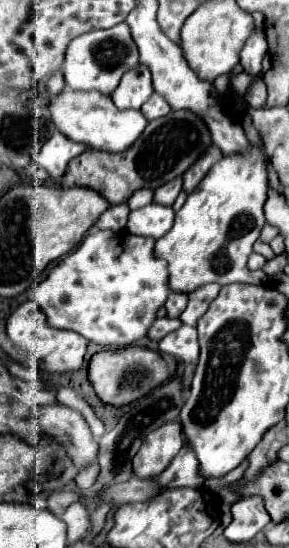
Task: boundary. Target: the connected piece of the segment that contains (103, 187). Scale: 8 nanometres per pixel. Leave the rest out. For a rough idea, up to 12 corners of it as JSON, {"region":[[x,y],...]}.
{"region":[[190,111],[150,121],[124,153],[86,149],[64,187],[110,205],[180,177],[210,145]]}

